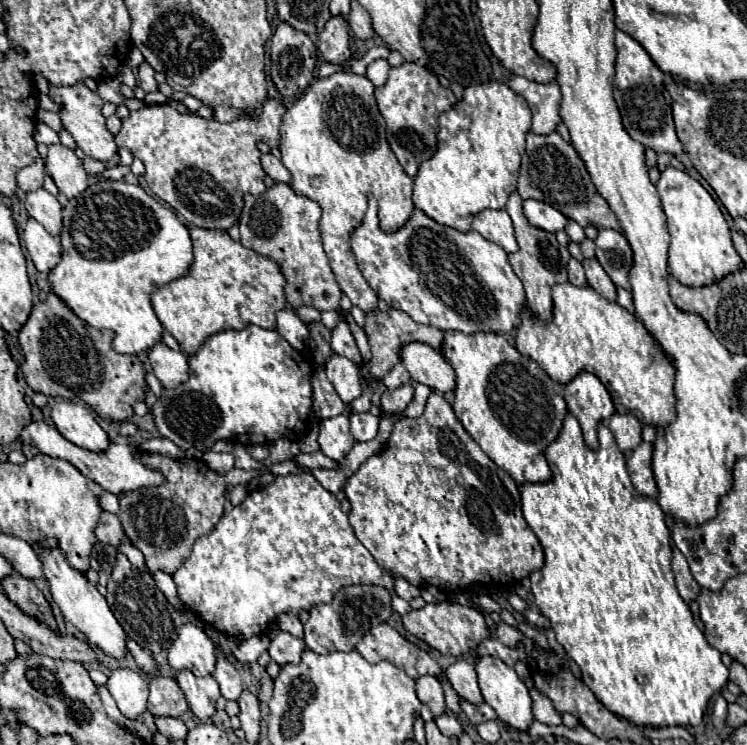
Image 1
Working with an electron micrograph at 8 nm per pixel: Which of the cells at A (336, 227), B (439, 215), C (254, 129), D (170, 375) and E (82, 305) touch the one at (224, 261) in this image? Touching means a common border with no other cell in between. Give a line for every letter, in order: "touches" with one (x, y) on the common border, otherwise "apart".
A: apart
B: apart
C: touches (208, 228)
D: touches (184, 353)
E: touches (172, 280)

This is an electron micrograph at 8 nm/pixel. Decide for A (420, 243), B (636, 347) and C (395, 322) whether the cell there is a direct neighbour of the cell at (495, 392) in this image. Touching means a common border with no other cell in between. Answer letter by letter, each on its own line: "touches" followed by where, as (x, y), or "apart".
A: touches (472, 332)
B: touches (538, 365)
C: touches (442, 340)

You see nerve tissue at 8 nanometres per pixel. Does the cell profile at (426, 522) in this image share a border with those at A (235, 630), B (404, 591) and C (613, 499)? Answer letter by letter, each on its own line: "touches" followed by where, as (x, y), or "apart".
A: touches (367, 548)
B: touches (408, 581)
C: touches (532, 531)

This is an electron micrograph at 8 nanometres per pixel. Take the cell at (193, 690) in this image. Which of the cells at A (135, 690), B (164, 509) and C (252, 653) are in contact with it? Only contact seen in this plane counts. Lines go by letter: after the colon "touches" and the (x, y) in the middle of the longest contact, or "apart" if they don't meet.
A: apart
B: apart
C: apart

